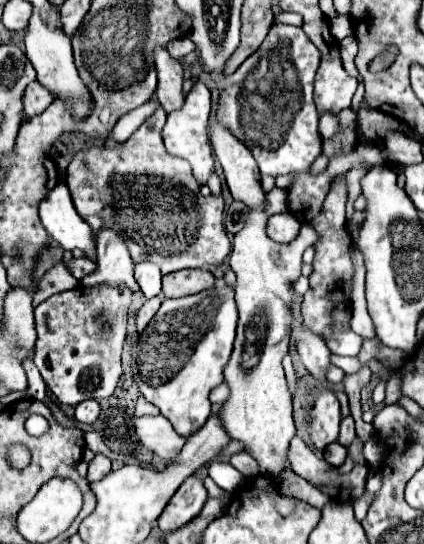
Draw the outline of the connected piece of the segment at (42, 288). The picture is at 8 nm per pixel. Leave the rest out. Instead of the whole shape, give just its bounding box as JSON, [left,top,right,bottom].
[32,262,80,306]

